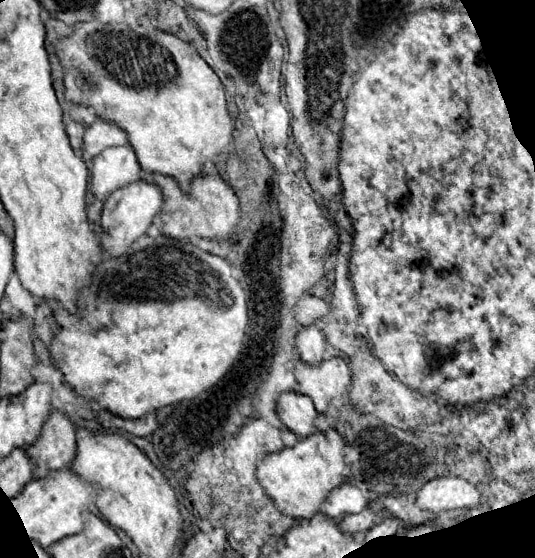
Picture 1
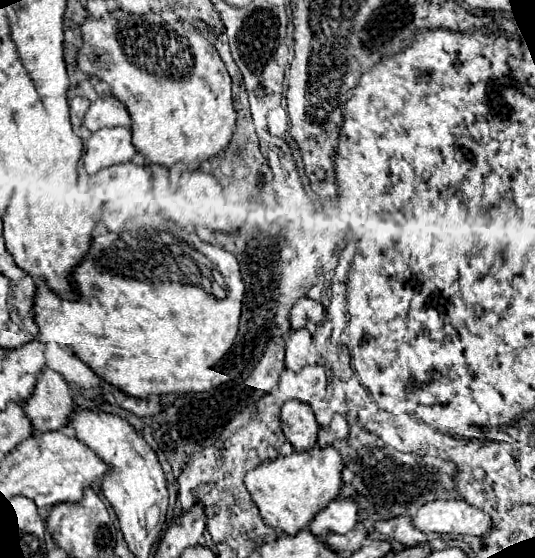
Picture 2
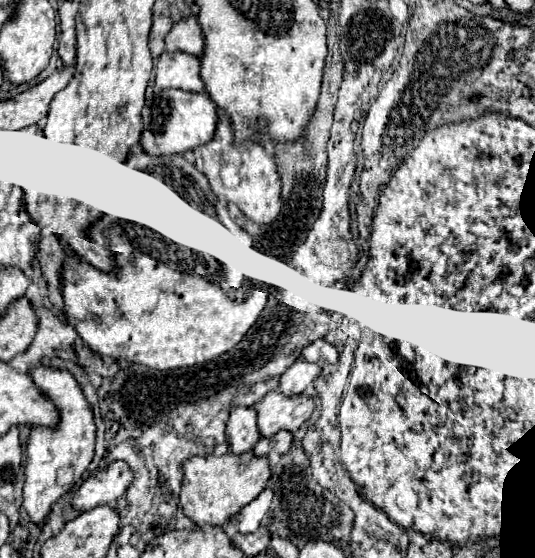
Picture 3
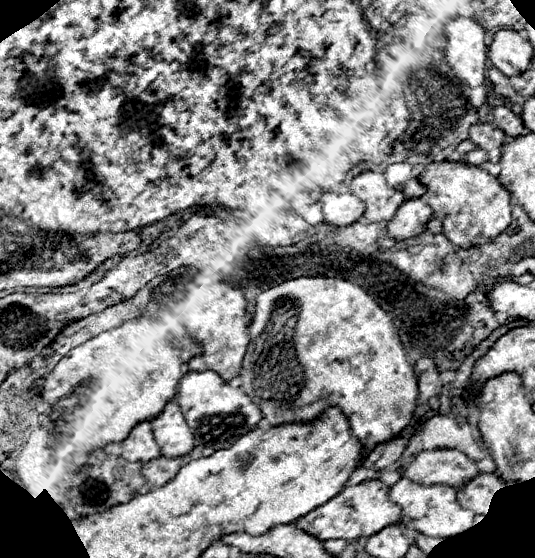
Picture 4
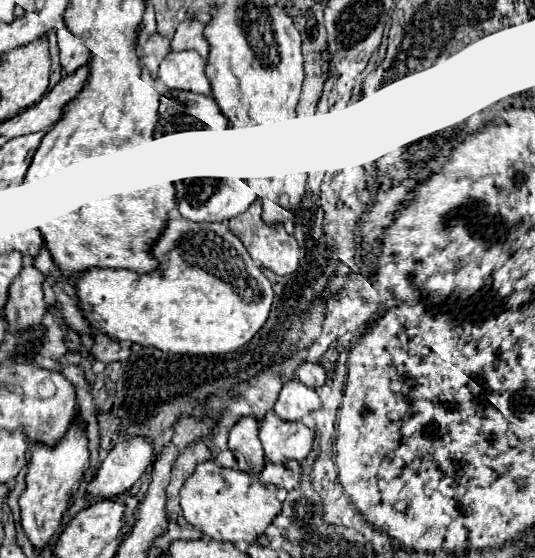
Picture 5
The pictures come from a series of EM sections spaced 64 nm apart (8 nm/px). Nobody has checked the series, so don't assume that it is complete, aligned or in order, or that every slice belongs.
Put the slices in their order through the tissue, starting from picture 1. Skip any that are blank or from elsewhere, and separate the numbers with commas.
1, 2, 3, 4, 5

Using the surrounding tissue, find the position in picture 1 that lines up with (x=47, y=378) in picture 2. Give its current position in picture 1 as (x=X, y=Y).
(x=52, y=416)

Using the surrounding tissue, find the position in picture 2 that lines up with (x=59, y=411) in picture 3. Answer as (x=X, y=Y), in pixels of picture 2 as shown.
(x=125, y=462)

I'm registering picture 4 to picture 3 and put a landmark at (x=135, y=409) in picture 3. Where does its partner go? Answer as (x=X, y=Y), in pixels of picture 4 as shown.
(x=445, y=324)

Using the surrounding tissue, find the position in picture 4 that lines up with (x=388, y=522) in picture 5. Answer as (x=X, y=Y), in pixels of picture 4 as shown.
(x=367, y=76)

